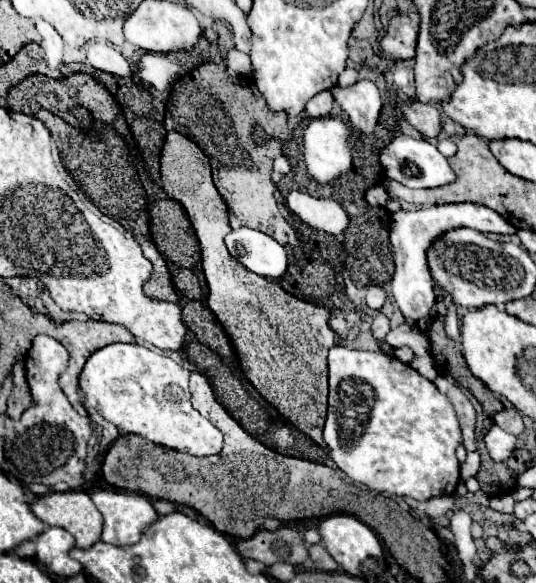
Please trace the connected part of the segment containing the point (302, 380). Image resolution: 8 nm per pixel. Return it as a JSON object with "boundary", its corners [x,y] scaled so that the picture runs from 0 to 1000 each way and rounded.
{"boundary":[[[313,226],[310,244],[302,250],[299,268],[299,302],[302,302],[302,322],[313,336],[321,336],[328,346],[336,346],[362,388],[362,398],[369,405],[373,425],[377,425],[377,460],[388,487],[388,525],[418,559],[422,573],[433,583],[433,593],[440,600],[440,611],[448,617],[448,631],[455,645],[466,652],[466,659],[485,672],[485,679],[504,690],[541,727],[549,727],[560,741],[578,748],[593,765],[608,768],[603,755],[604,720],[608,720],[608,700],[612,700],[612,624],[608,611],[612,600],[634,587],[631,573],[612,563],[616,535],[601,525],[578,521],[571,515],[560,515],[534,501],[522,487],[504,484],[496,477],[485,477],[481,470],[470,470],[466,463],[455,463],[440,443],[433,443],[418,422],[418,405],[429,398],[425,384],[425,357],[407,333],[399,312],[396,312],[396,288],[381,261],[343,237],[340,230]]]}

